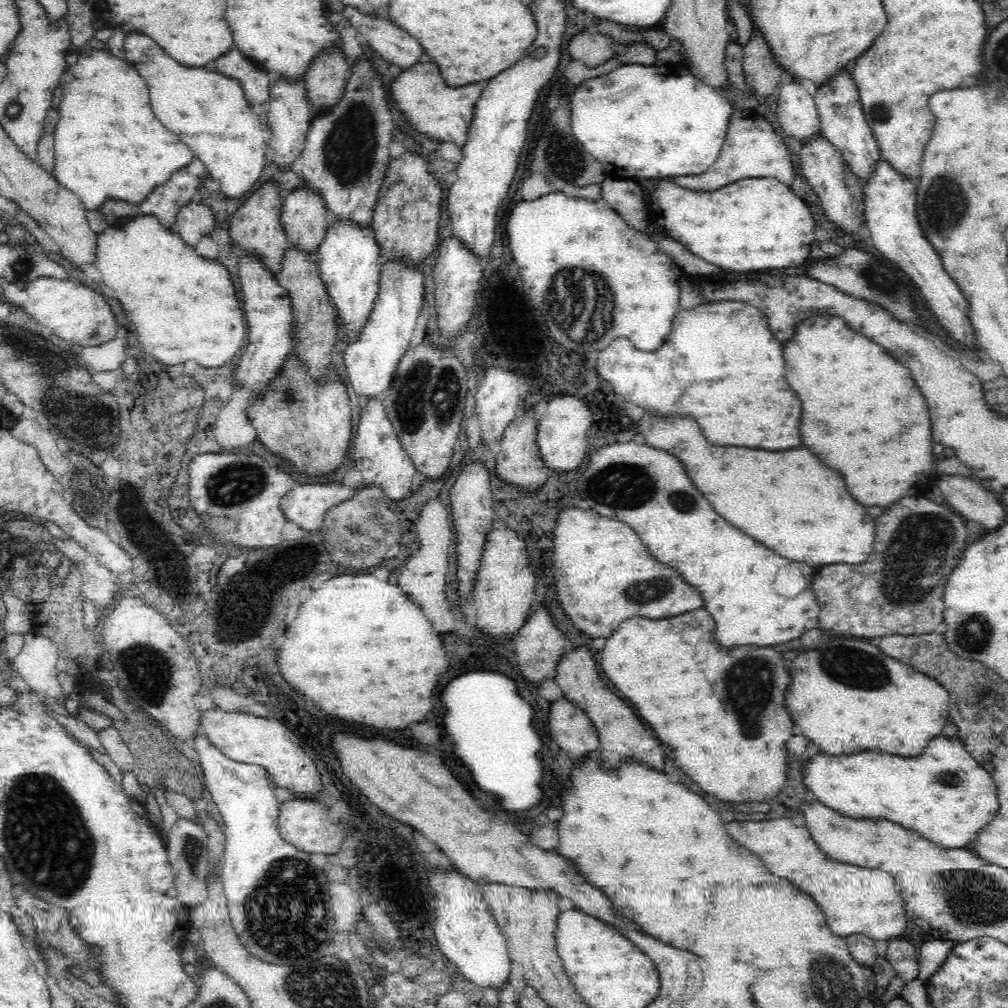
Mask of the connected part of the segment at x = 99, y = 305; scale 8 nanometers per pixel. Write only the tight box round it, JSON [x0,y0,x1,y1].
[21,278,116,346]

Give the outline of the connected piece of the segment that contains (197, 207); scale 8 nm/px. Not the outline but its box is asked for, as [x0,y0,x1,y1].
[174,200,215,248]

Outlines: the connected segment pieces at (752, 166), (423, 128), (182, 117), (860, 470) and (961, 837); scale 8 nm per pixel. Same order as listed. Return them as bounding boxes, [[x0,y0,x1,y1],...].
[[673,109,794,190],[391,64,482,148],[123,32,269,198],[782,314,934,506],[802,737,998,848]]

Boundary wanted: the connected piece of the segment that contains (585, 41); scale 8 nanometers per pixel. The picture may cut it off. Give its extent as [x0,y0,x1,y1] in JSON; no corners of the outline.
[568,30,616,68]

